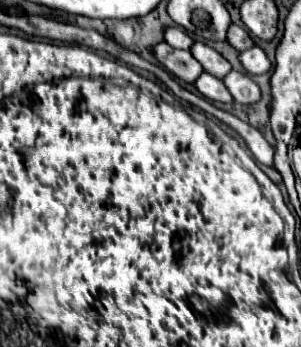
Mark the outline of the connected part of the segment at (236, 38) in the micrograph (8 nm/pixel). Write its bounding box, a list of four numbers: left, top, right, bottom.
[228,24,254,50]

